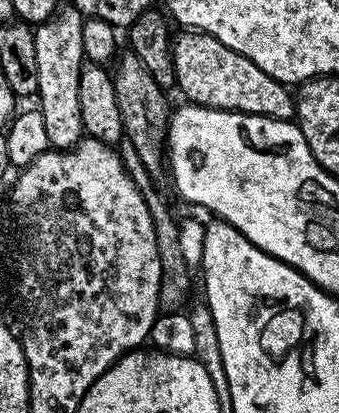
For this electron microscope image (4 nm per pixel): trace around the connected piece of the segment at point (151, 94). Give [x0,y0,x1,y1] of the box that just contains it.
[113,53,172,177]

